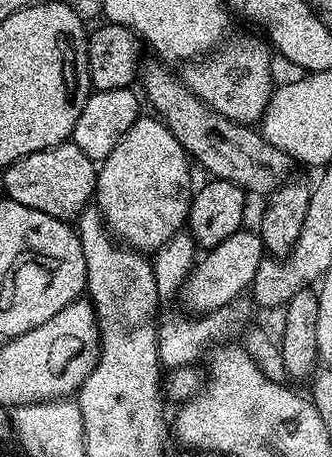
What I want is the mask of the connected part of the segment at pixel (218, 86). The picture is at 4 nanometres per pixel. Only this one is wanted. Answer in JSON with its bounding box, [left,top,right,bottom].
[180,35,276,126]

